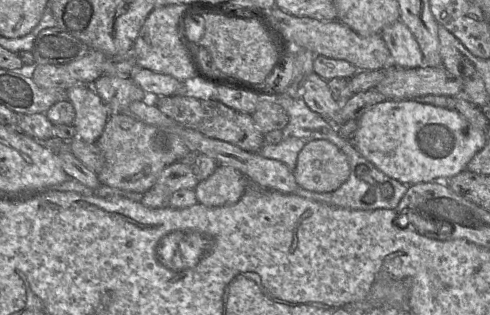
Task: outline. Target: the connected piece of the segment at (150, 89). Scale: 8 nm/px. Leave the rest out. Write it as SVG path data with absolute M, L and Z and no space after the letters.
M137 67L131 78L153 102L158 97L178 94L184 85L183 82L170 75L157 73L142 67Z

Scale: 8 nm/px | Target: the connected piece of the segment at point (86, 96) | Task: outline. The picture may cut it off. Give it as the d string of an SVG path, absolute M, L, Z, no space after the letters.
M77 84L66 91L66 98L75 109L72 125L79 139L95 143L103 133L110 113L92 84Z

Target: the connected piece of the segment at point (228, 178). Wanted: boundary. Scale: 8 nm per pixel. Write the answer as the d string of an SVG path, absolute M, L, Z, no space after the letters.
M218 165L215 172L195 188L198 203L220 207L237 203L246 190L248 179L237 169Z

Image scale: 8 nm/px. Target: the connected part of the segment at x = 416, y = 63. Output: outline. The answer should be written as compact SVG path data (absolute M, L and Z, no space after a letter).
M401 20L385 26L379 35L390 52L391 64L401 68L418 68L425 65L418 42Z

